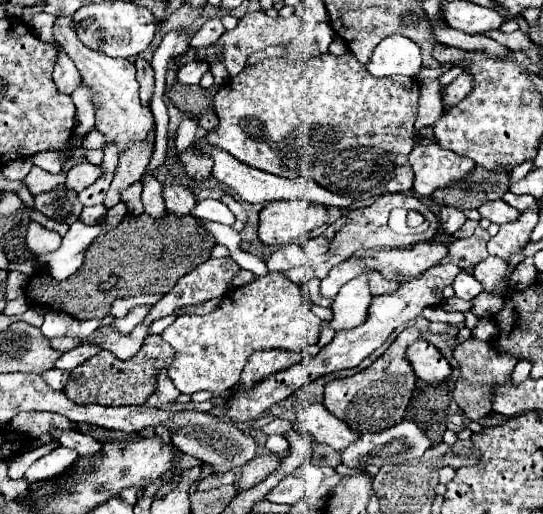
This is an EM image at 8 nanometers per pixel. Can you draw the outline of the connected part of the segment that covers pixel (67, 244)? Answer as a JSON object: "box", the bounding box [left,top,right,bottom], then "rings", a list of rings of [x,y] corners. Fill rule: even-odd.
{"box":[39,202,127,280],"rings":[[[119,202],[117,206],[109,209],[102,224],[89,226],[81,220],[75,220],[69,228],[69,232],[63,236],[61,246],[51,252],[51,254],[41,254],[39,262],[43,264],[43,268],[57,280],[65,280],[71,274],[75,274],[79,270],[79,266],[83,264],[83,254],[87,250],[87,246],[99,236],[103,234],[107,228],[116,226],[117,222],[125,216],[127,208],[123,202]]]}

